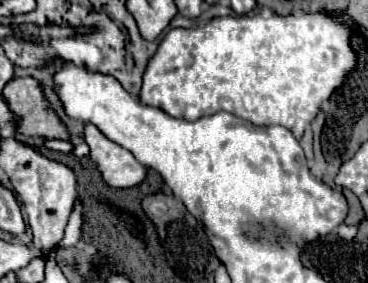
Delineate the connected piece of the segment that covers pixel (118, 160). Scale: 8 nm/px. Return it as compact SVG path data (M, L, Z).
M85 125L85 141L91 149L91 159L111 187L135 187L145 181L147 167L141 165L127 149L109 141L95 125Z

